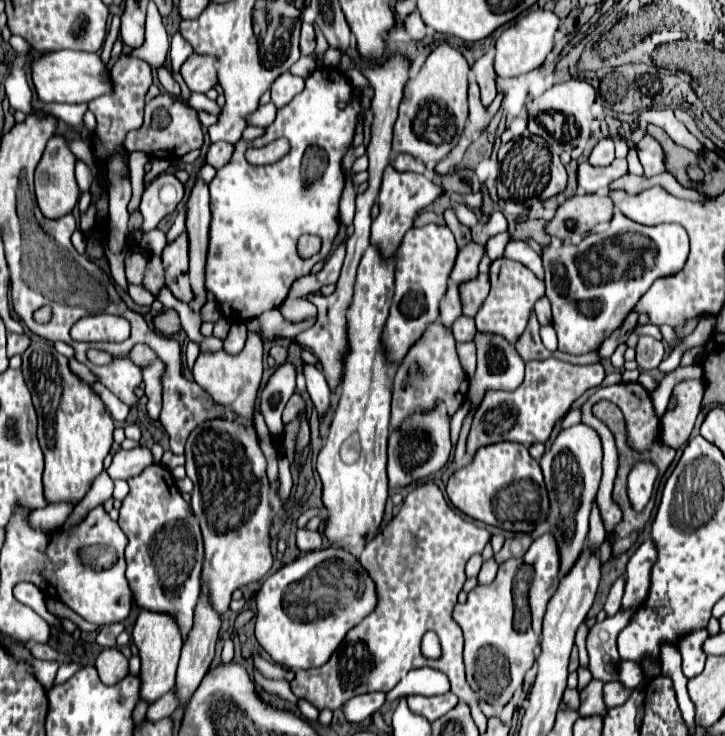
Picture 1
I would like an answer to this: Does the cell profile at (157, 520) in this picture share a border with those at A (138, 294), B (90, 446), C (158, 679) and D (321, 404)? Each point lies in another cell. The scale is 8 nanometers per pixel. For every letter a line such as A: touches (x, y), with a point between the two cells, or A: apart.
A: apart
B: apart
C: touches (168, 616)
D: apart

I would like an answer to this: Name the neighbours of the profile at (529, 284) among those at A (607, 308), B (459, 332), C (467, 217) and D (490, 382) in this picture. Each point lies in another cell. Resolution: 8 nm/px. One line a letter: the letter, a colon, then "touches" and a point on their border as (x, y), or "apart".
A: touches (545, 287)
B: touches (475, 323)
C: apart
D: touches (497, 333)

